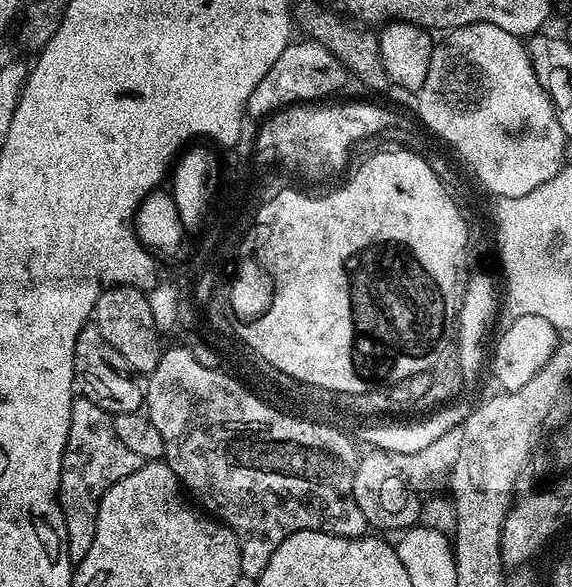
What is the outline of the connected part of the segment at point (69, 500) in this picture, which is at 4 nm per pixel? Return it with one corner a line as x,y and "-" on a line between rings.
80,395
72,402
72,426
66,439
66,447
62,455
62,471
60,472
60,496
62,515
66,523
68,536
68,554
74,563
86,559
86,551
94,547
94,531
98,531
98,507
102,495
118,483
118,479
126,479
126,475
134,475
138,467
145,461
122,439
118,439
118,431
114,431
113,414
98,407
87,397

